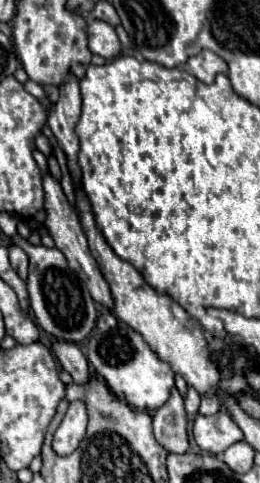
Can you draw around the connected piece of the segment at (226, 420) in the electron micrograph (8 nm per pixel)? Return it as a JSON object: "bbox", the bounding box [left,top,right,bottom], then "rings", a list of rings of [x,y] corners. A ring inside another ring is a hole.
{"bbox":[192,409,244,455],"rings":[[[224,409],[218,411],[216,415],[210,415],[210,417],[198,415],[192,433],[194,433],[196,445],[202,451],[212,453],[212,455],[224,453],[230,445],[244,441],[244,433],[234,423],[230,413]]]}

